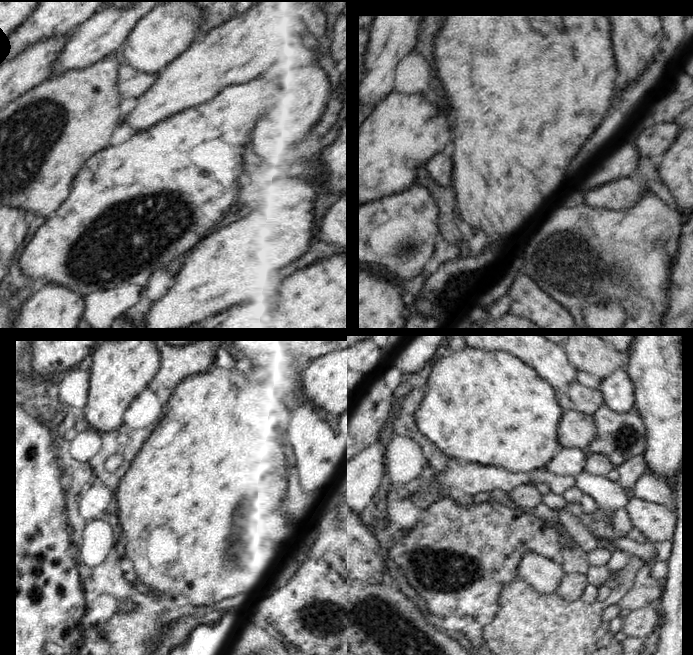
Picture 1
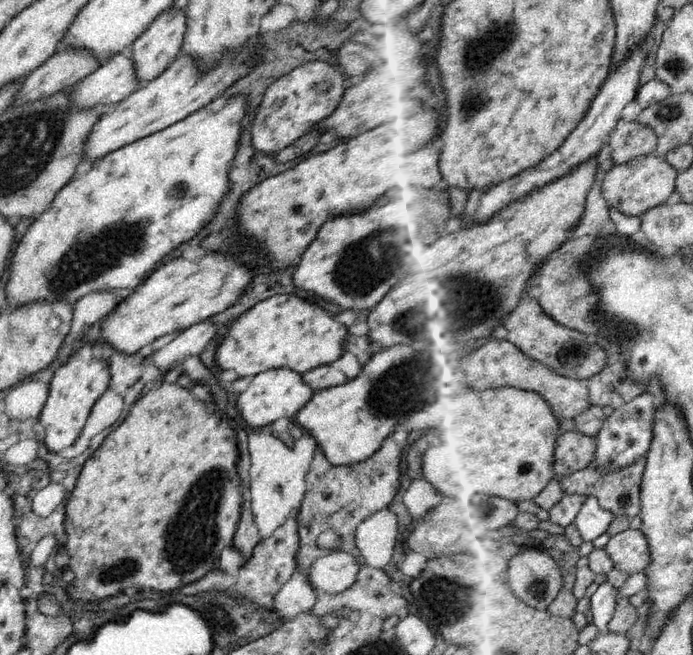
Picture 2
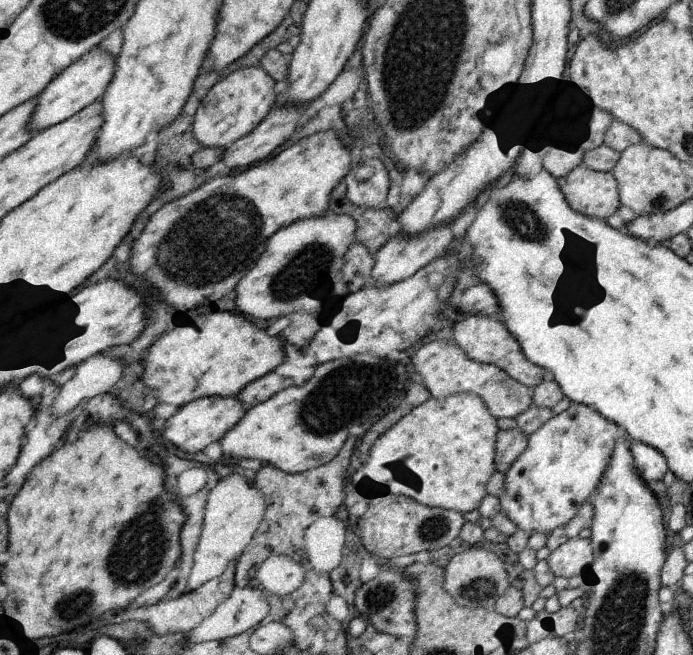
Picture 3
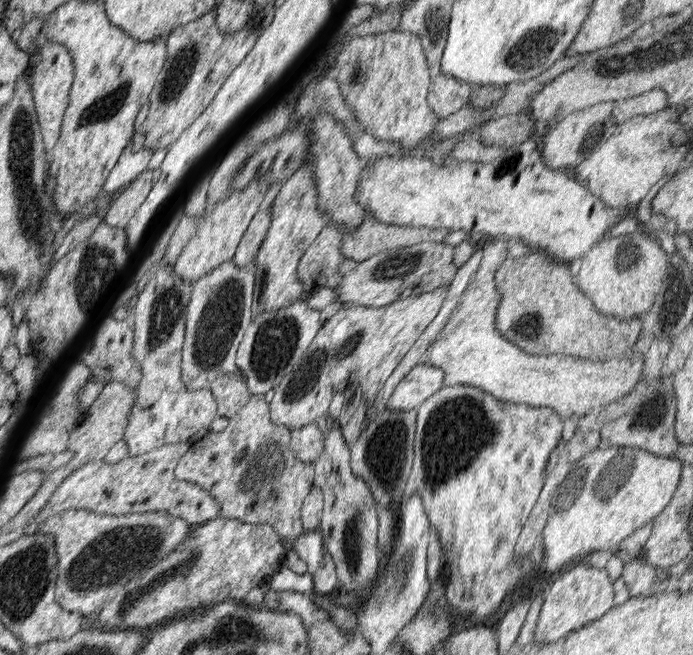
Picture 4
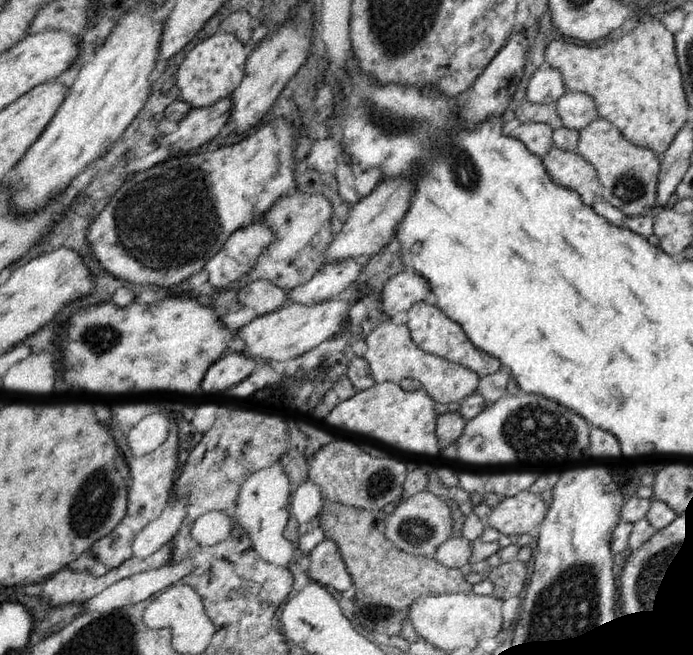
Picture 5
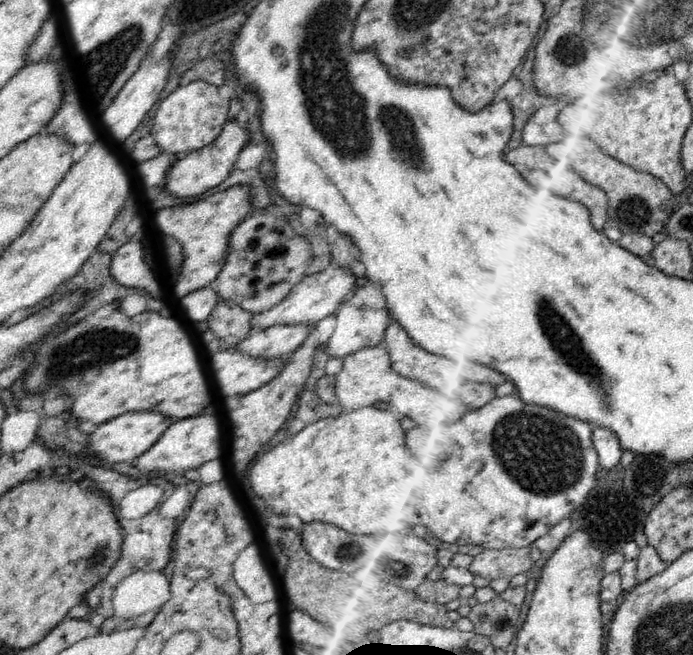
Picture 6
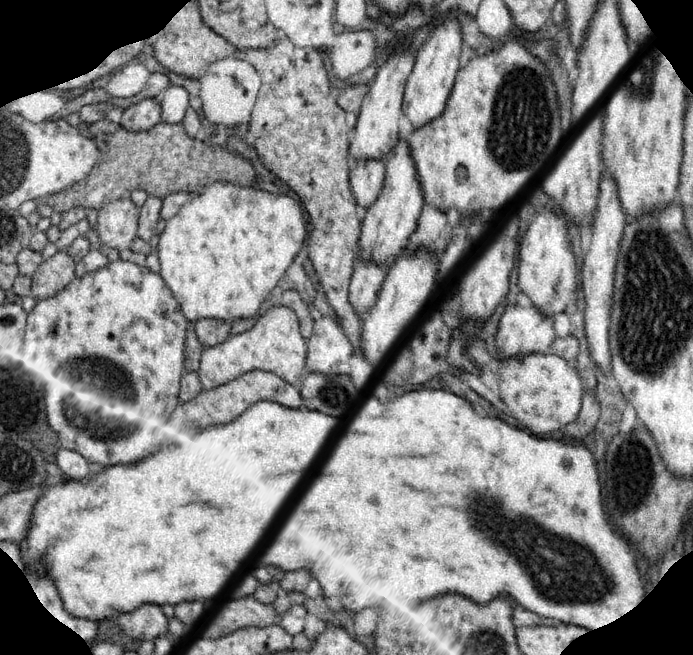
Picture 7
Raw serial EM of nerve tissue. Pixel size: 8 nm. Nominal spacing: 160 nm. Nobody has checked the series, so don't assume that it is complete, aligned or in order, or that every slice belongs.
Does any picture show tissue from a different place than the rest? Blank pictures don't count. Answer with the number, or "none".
4

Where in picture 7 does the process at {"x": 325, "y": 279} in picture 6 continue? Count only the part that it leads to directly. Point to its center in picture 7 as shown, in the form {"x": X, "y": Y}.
{"x": 388, "y": 329}

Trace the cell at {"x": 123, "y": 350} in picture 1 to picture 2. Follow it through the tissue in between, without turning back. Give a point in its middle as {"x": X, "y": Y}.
{"x": 75, "y": 389}

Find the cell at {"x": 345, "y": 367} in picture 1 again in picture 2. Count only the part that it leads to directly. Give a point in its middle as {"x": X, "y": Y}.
{"x": 280, "y": 393}

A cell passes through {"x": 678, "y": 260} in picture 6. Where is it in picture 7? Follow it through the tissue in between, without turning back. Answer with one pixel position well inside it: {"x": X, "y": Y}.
{"x": 148, "y": 622}

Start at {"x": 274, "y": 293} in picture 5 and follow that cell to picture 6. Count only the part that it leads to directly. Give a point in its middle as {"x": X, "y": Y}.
{"x": 226, "y": 320}

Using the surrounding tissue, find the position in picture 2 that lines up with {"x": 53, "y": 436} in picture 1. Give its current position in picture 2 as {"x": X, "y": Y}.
{"x": 37, "y": 426}

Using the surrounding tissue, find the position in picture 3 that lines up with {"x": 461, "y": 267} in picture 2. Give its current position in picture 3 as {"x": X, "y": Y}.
{"x": 419, "y": 282}

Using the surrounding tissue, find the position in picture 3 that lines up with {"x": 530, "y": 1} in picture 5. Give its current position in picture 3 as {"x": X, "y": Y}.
{"x": 541, "y": 26}

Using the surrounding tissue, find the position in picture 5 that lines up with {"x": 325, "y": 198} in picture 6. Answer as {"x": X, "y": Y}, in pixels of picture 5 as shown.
{"x": 324, "y": 162}

